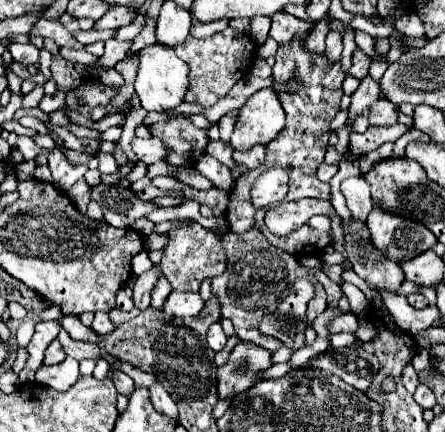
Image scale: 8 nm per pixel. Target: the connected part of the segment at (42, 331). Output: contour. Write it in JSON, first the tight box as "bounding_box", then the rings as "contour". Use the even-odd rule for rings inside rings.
{"bounding_box":[20,321,62,383],"contour":[[[40,321],[40,323],[36,323],[34,337],[32,337],[32,341],[28,345],[30,357],[26,361],[26,367],[20,371],[20,383],[34,383],[34,373],[42,365],[44,351],[58,337],[60,329],[62,327],[60,327],[58,321]]]}

